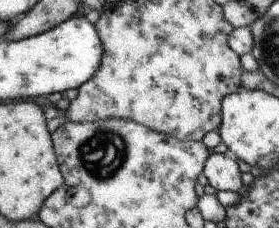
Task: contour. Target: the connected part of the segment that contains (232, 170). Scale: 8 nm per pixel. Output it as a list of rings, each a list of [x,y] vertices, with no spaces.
[[[210,149],[210,156],[204,164],[204,176],[216,190],[232,190],[239,192],[242,189],[242,174],[238,169],[235,157],[225,153],[216,153]]]

